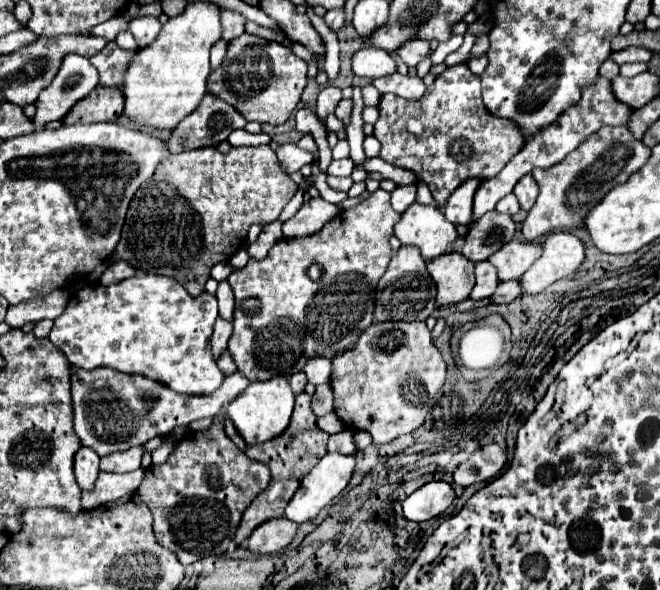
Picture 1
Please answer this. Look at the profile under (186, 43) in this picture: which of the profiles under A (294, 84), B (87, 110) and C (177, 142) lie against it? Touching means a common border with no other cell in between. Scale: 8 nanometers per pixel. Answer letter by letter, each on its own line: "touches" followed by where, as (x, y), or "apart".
A: touches (206, 81)
B: touches (123, 104)
C: touches (192, 112)

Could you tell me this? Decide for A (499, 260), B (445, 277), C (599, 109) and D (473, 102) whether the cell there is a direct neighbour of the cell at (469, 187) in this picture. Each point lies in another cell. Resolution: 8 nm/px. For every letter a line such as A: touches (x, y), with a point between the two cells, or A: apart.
A: apart
B: apart
C: touches (473, 203)
D: touches (460, 185)

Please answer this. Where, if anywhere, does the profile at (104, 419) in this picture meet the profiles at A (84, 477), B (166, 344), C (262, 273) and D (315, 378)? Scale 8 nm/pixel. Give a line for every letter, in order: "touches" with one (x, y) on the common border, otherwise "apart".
A: touches (92, 449)
B: touches (150, 379)
C: touches (244, 375)
D: apart

